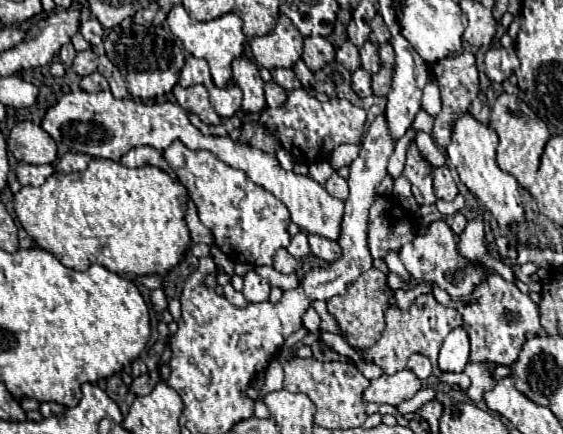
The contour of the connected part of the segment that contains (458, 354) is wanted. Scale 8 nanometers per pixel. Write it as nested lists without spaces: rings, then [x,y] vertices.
[[[456,327],[450,331],[450,335],[444,339],[440,357],[438,357],[438,367],[442,371],[454,371],[460,373],[464,371],[470,355],[470,339],[468,333],[462,327]]]

